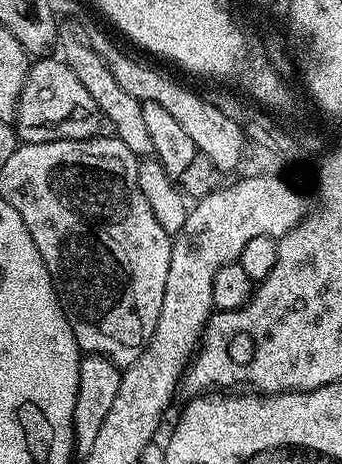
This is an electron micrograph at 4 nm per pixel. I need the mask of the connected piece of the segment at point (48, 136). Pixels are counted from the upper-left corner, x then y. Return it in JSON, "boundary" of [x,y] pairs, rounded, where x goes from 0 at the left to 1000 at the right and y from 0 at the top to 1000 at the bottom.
{"boundary":[[[111,123],[91,134],[88,155],[70,175],[70,192],[53,220],[53,254],[47,289],[64,308],[126,308],[167,300],[269,300],[289,289],[287,272],[301,272],[304,250],[287,228],[269,218],[257,192],[234,183],[222,157],[178,125]]]}

